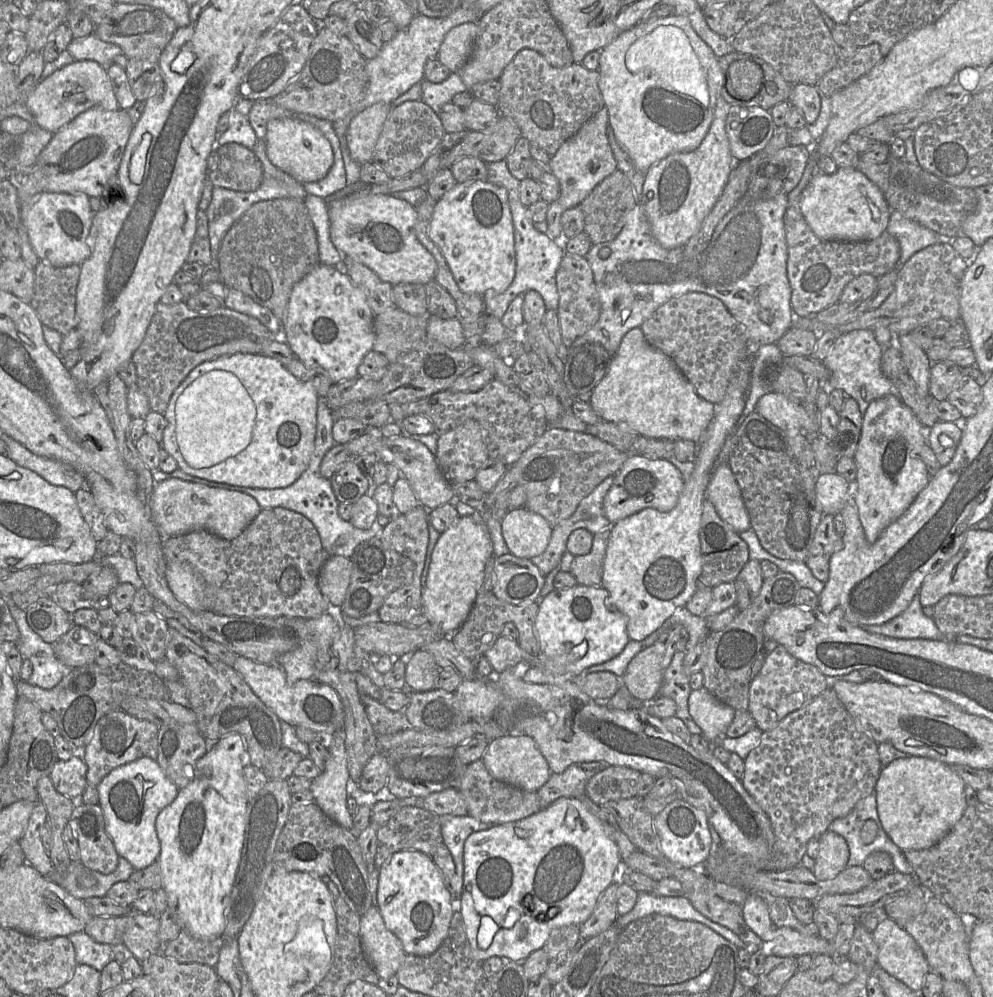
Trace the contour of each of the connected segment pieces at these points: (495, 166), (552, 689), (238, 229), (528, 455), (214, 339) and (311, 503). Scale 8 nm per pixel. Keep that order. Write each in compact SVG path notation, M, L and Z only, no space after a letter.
M506 160L486 163L488 181L503 187L508 193L508 203L510 206L515 239L516 270L515 276L510 286L502 293L488 289L484 295L486 313L501 320L510 303L519 295L523 295L528 290L537 291L545 302L548 310L557 310L559 305L559 294L556 284L556 272L564 257L565 251L563 240L554 239L552 241L545 233L534 228L534 223L527 217L527 207L523 205L519 197L520 181L509 171Z
M512 667L490 678L463 680L454 692L460 712L468 721L489 721L494 720L505 699L526 702L535 710L517 719L514 731L507 734L531 737L552 773L562 773L572 764L599 762L632 768L656 779L669 778L682 800L706 813L726 850L753 859L766 858L770 853L774 834L768 815L746 791L741 780L713 754L718 743L727 737L726 731L733 721L735 710L706 688L691 690L688 698L689 714L709 743L708 751L698 752L670 732L661 719L649 715L646 706L614 709L586 695L574 679L533 684L525 682L521 672L520 667Z
M280 198L253 204L223 237L217 259L224 285L242 292L271 310L280 321L282 329L293 287L321 263L317 233L304 201Z
M548 428L510 467L516 469L517 485L525 490L525 507L544 517L554 528L571 517L579 503L603 480L615 476L630 455L669 459L674 456L674 446L673 441L640 436L629 450L619 450L586 432Z
M185 301L174 305L165 305L159 302L155 307L154 315L145 336L131 359L136 367L137 387L147 396L151 411L163 414L173 391L194 367L204 361L223 355L235 353L260 354L263 343L271 342L277 337L280 336L272 334L256 318L225 306L210 312L198 313L190 309Z
M319 396L317 405L317 424L314 451L311 455L311 459L307 468L289 486L283 488L251 488L236 486L192 476L179 468L172 472L164 472L160 469L153 470L153 480L155 482L159 482L168 478L180 478L186 481L205 484L211 487L237 490L252 496L262 509L282 507L298 512L307 517L313 523L320 536L322 548L329 556L340 555L350 559L358 545L375 537L383 530L383 527L378 523L378 521L375 520L371 528L362 530L354 527L350 521L343 520L338 513L339 502L334 495L331 481L320 474L320 464L324 455L332 448L333 445L335 445L332 435L332 428L335 420L332 417L331 411L332 410L326 403L326 399Z

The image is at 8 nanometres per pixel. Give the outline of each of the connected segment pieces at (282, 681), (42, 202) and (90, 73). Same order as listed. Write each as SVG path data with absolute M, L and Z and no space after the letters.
M238 656L232 668L281 721L294 727L306 727L321 733L324 737L329 737L338 729L343 728L343 705L332 687L315 680L299 680L289 683L285 672L278 665L256 663L243 656Z
M41 192L33 195L27 203L23 203L19 211L21 222L40 261L54 267L65 267L80 265L90 256L91 250L86 240L94 212L86 194Z
M92 60L74 61L41 80L26 97L25 104L34 117L34 124L52 133L94 106L108 111L120 109L107 69Z

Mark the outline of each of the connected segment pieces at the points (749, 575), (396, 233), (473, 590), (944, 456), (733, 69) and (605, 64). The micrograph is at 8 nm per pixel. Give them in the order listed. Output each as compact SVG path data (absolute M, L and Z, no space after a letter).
M749 559L734 581L737 593L736 607L739 611L749 607L758 596L763 579L760 561Z
M354 192L329 201L328 215L330 238L337 250L369 267L382 281L426 285L435 280L436 260L417 238L417 212L407 201L390 194Z
M480 513L460 516L443 533L433 549L422 593L421 607L428 623L445 636L454 634L467 619L482 584L486 562L493 557L493 544Z
M938 421L926 428L927 443L934 451L941 466L948 464L953 458L960 442L962 431L954 422Z
M751 59L733 61L728 68L727 75L728 92L741 100L753 98L762 86L762 68Z
M669 15L648 21L640 21L633 27L621 32L600 51L599 57L599 89L604 106L608 110L608 124L612 128L619 145L629 155L637 170L645 173L653 164L674 153L691 152L699 147L705 138L714 116L717 98L721 95L721 69L718 57L712 49L698 36L687 17Z

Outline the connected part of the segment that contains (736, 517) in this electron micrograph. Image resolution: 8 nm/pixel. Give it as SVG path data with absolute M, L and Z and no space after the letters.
M728 462L715 467L706 489L706 498L734 531L740 533L751 528L741 489Z

